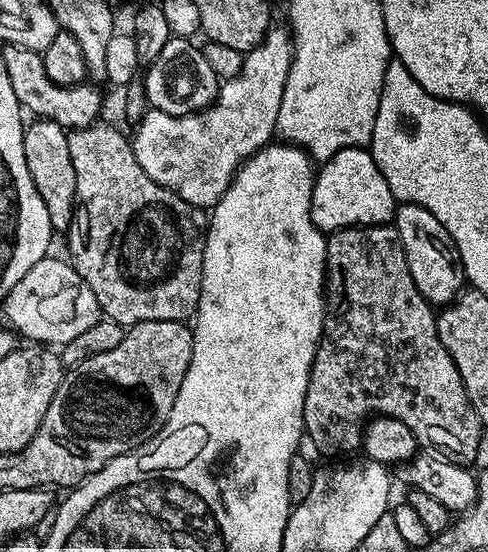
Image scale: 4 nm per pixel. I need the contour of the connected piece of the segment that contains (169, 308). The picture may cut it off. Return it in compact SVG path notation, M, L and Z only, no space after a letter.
M105 121L71 130L68 153L72 153L72 169L76 169L76 206L68 232L68 259L76 273L88 281L88 289L96 293L103 316L127 329L144 321L189 320L200 301L207 216L164 185L152 181L140 169L140 161L136 161L133 142Z

